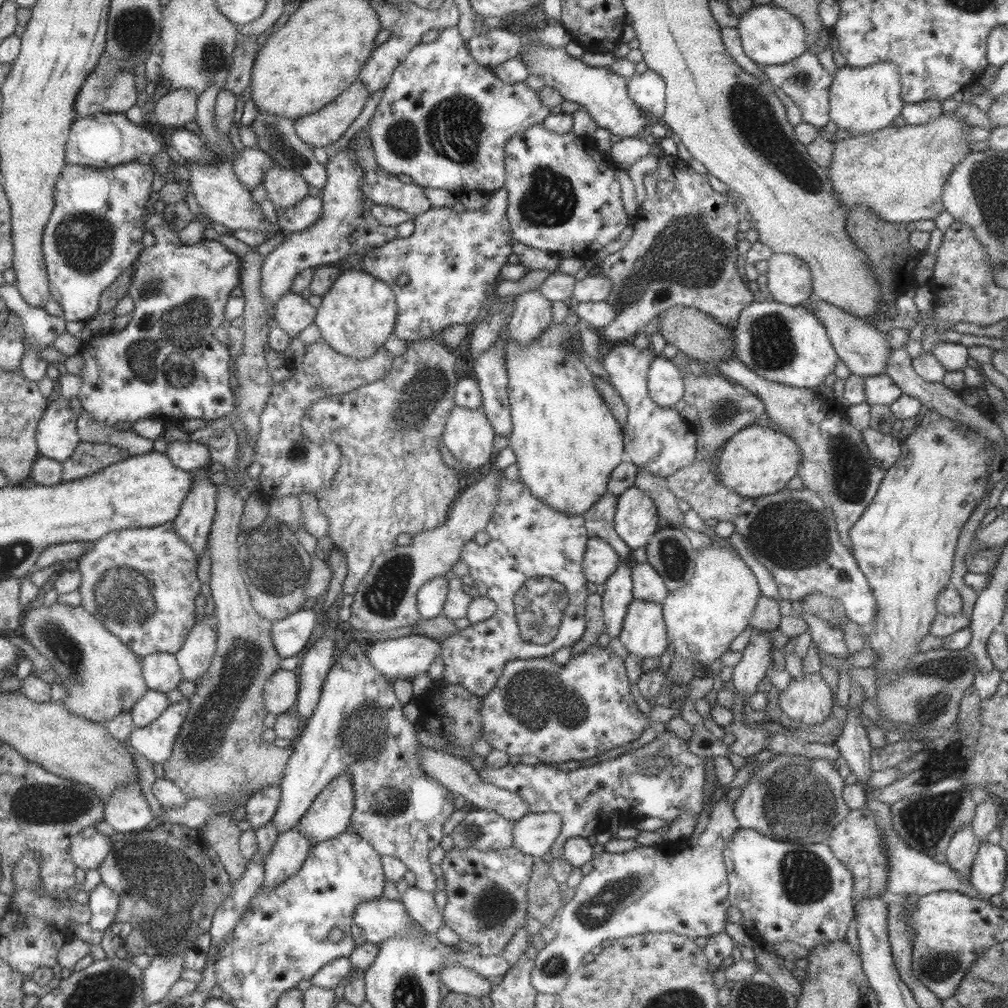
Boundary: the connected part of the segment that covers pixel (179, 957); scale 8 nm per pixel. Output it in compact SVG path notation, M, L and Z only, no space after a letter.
M183 953L155 956L150 959L142 969L142 989L146 1006L168 994L171 985L179 979L182 968L184 968Z

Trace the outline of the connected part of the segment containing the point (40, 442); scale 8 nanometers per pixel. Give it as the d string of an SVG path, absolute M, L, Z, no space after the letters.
M63 397L49 402L36 428L36 447L39 454L63 463L79 444L76 416Z

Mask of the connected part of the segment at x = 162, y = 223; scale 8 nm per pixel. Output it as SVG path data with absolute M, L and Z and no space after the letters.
M151 211L144 222L144 228L150 232L155 238L154 244L145 246L141 249L137 260L134 262L133 272L130 276L130 284L126 291L126 295L131 298L134 304L134 309L131 312L131 320L125 325L125 328L113 334L95 333L91 339L87 340L82 348L80 355L84 358L84 366L81 369L79 376L82 379L80 388L77 394L77 400L81 404L81 408L97 422L107 426L113 426L116 422L135 422L138 418L162 418L171 416L174 419L200 418L204 421L212 421L216 418L221 418L231 412L234 408L233 392L229 389L228 378L230 377L230 356L228 348L224 344L213 338L213 332L219 328L224 320L224 310L227 304L228 296L232 293L231 290L236 286L240 286L240 258L231 253L227 247L213 239L203 239L197 244L183 244L178 237L178 232L174 231L168 222L162 217L162 213Z

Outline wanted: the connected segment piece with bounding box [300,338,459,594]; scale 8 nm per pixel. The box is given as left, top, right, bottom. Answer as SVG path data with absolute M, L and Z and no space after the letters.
M427 338L427 340L419 340L419 342L406 342L407 350L402 356L395 356L391 364L391 371L385 377L375 380L375 382L359 386L343 396L329 396L329 398L321 398L317 402L313 402L309 409L305 410L300 418L301 432L313 442L323 444L324 442L332 442L340 452L340 464L335 472L334 479L325 486L322 486L318 492L315 492L318 508L323 512L328 521L328 530L325 536L328 536L333 545L344 552L346 560L346 575L340 590L343 594L353 594L356 591L359 581L365 576L369 570L373 559L382 552L391 550L395 545L397 534L405 533L413 536L415 533L429 530L443 524L448 517L448 510L455 497L459 494L459 478L457 477L458 468L449 468L441 459L439 454L439 442L442 441L442 430L445 421L449 416L451 408L454 406L454 391L458 378L455 374L455 356L451 352L447 352L445 346L441 346L437 340Z

